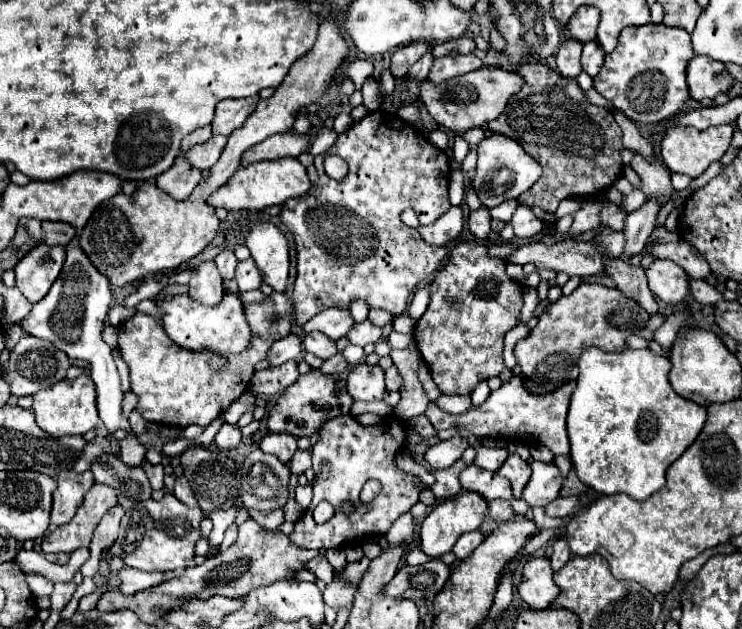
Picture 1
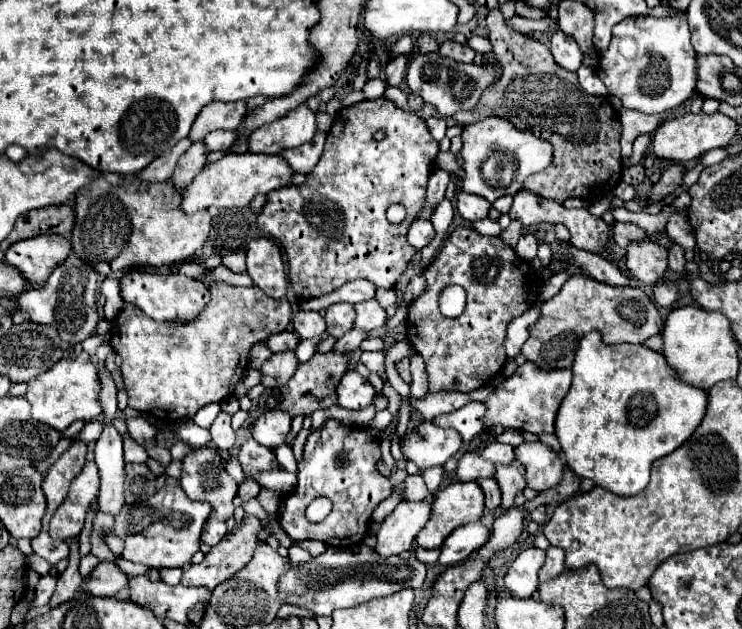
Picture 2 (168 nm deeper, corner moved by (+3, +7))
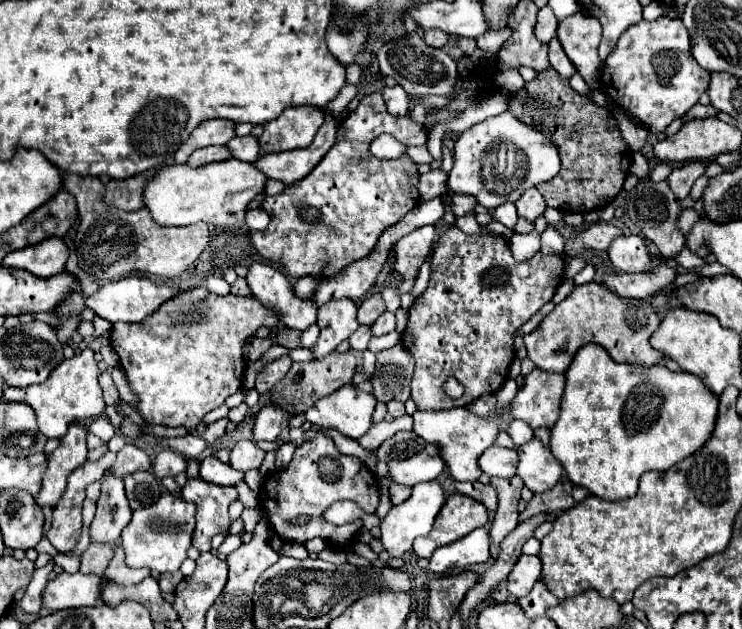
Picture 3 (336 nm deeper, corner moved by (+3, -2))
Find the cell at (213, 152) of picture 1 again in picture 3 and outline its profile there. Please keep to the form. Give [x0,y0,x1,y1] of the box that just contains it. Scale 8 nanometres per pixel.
[227,135,263,161]

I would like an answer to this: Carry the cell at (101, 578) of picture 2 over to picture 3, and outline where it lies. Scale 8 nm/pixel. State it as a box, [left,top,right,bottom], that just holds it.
[41,571,103,611]

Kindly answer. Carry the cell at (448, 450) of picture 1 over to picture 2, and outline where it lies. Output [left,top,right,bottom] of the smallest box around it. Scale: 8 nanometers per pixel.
[403,422,461,470]

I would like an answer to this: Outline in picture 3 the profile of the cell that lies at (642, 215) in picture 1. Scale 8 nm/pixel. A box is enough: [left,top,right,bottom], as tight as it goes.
[669,163,707,199]

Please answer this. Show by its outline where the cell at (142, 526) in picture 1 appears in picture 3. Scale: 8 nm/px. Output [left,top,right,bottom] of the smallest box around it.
[121,493,195,571]

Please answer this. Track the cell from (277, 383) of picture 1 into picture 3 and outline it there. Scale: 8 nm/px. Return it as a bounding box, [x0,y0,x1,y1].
[255,355,293,393]

